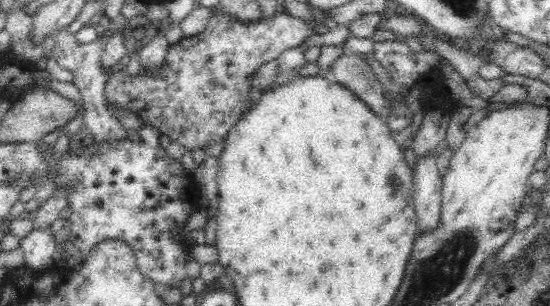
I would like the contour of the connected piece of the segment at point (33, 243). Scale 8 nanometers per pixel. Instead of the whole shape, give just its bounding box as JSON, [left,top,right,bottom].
[20,227,56,273]

